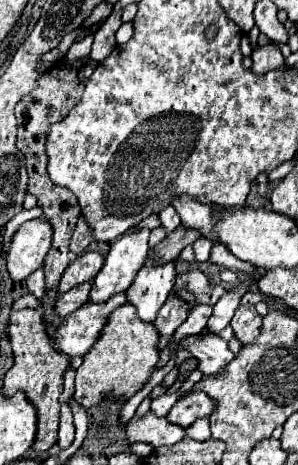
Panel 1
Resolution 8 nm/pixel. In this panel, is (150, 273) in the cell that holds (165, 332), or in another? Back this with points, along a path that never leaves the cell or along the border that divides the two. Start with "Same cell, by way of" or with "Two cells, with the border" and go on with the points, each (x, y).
Two cells, with the border (154, 322), (156, 315), (159, 313), (160, 307), (163, 307), (165, 305), (166, 299), (171, 295), (171, 292), (174, 291)

